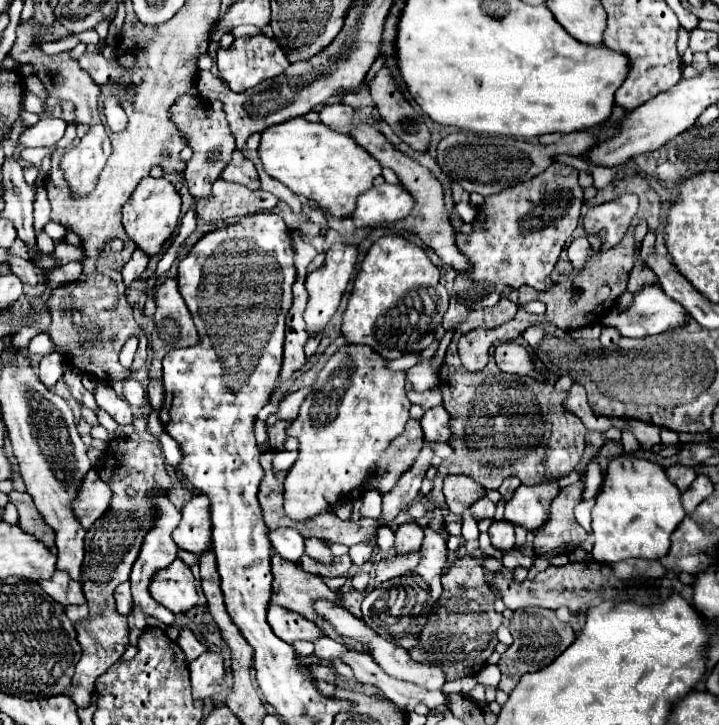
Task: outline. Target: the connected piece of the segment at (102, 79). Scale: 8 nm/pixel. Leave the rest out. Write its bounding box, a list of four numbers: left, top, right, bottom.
[79,52,125,86]

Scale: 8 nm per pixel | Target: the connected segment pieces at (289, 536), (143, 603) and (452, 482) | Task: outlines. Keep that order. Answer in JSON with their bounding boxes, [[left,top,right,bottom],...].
[[269,528,303,562],[127,492,181,646],[443,476,485,516]]

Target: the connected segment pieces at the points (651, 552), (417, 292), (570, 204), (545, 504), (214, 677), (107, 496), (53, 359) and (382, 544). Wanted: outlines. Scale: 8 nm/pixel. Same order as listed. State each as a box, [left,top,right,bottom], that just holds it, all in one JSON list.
[[591,458,683,560],[341,234,449,360],[451,164,583,310],[505,479,558,532],[189,652,225,698],[75,468,111,530],[39,352,65,390],[377,526,395,550]]

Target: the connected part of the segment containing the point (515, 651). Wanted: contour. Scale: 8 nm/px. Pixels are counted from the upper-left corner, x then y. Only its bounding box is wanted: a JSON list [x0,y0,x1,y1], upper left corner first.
[499,608,575,694]

